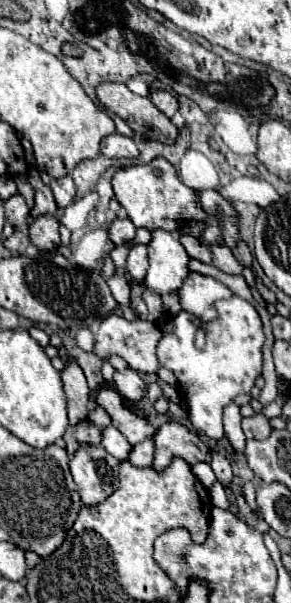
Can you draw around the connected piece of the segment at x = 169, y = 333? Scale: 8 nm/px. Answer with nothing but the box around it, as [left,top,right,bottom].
[158,296,264,440]

